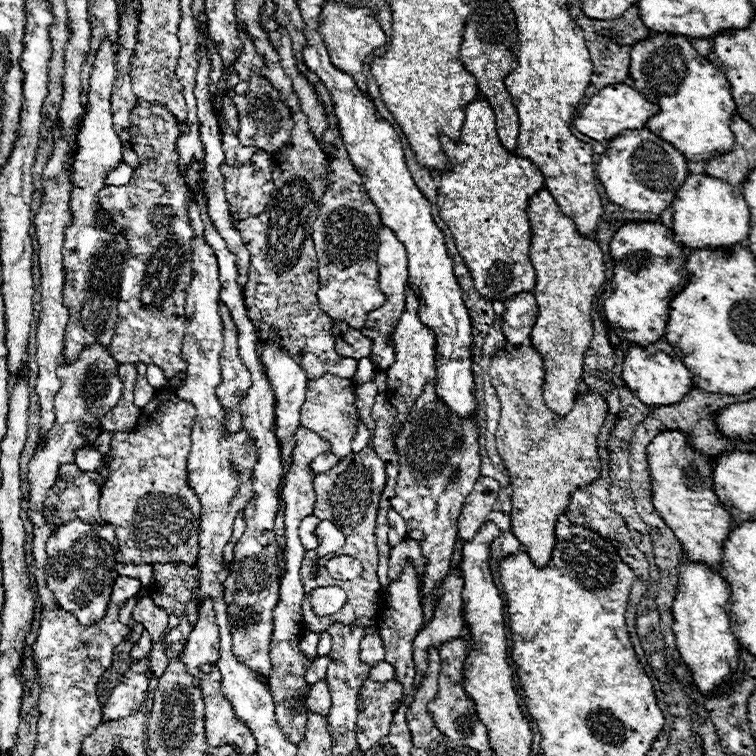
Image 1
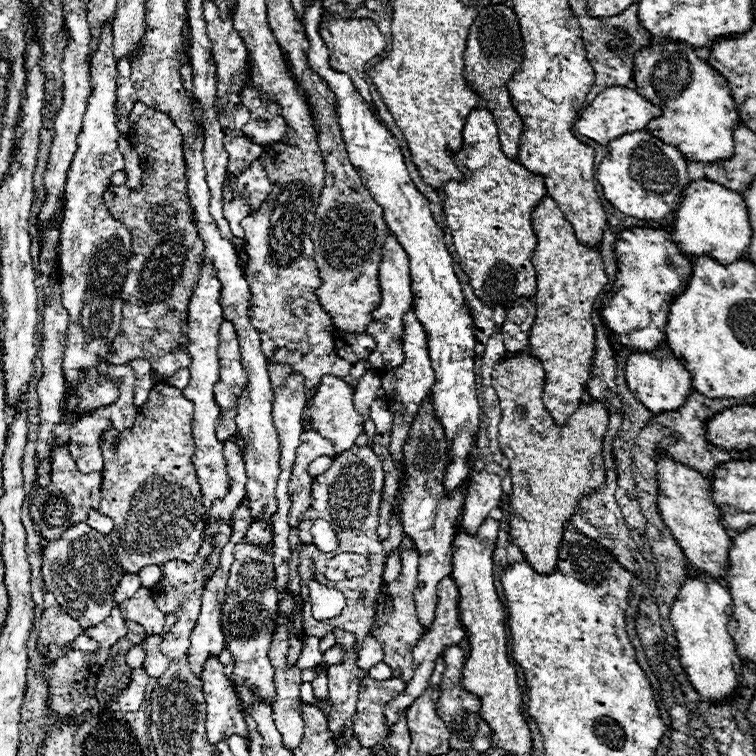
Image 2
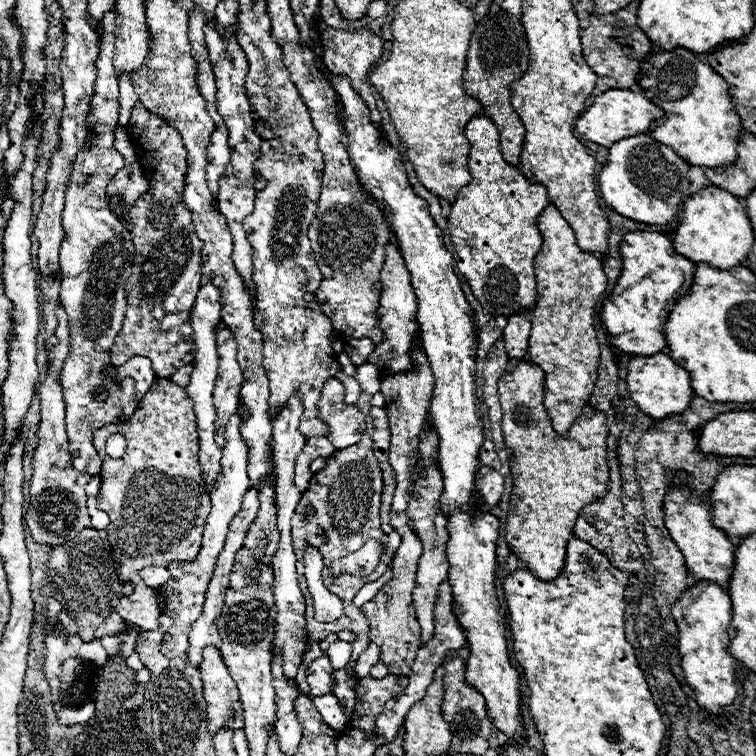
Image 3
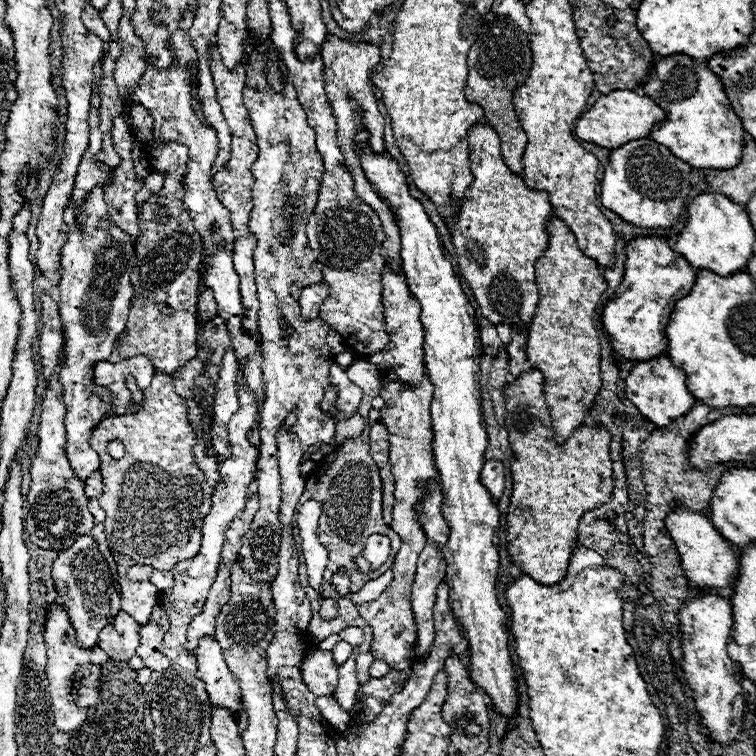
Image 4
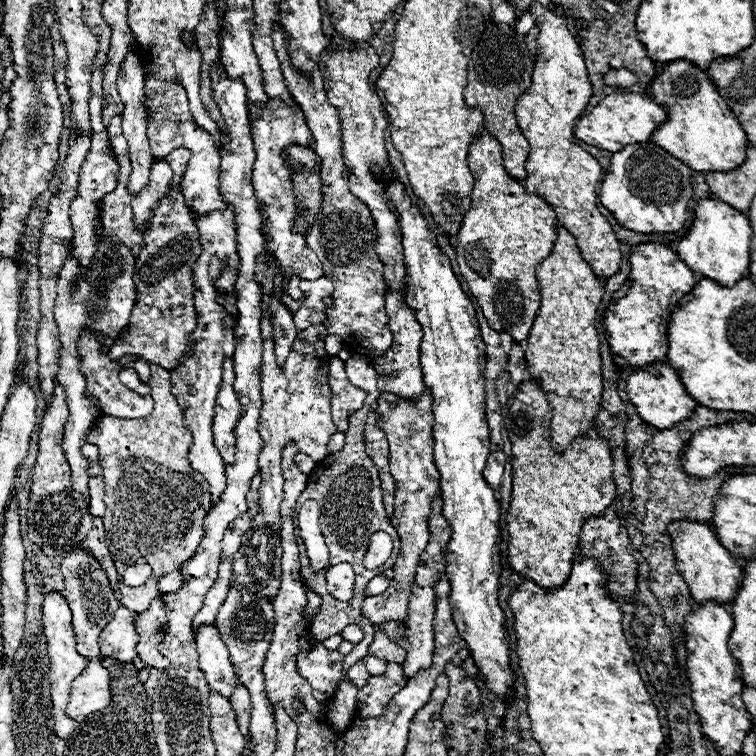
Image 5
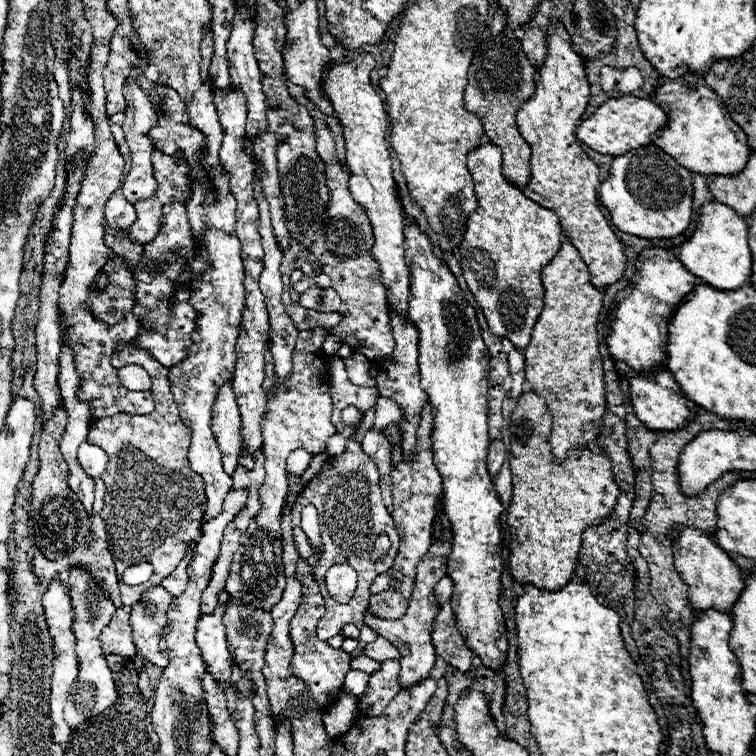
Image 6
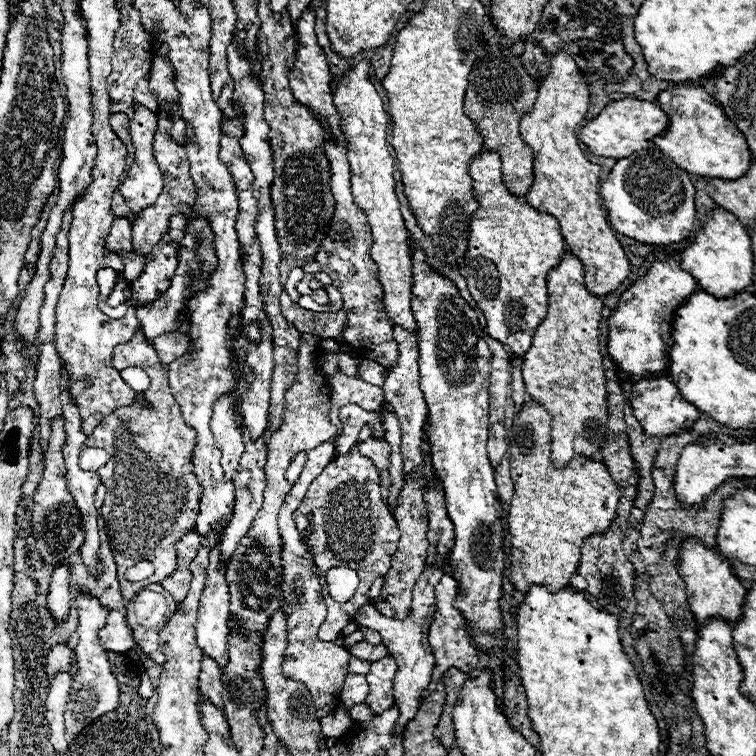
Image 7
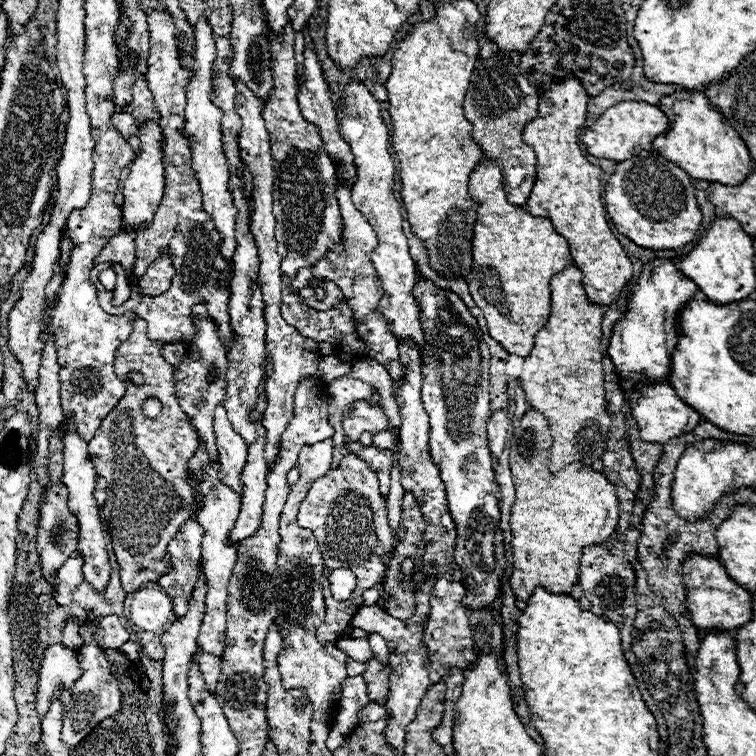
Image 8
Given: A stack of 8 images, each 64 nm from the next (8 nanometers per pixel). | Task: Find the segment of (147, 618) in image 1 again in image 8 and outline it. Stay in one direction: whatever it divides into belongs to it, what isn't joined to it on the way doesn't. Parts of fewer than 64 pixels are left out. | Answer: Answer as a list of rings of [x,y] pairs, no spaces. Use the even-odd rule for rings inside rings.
[[[138,316],[132,336],[116,350],[114,370],[122,380],[126,380],[128,370],[138,370],[144,374],[146,384],[138,388],[128,382],[128,394],[120,400],[120,406],[102,420],[96,436],[88,442],[88,452],[100,456],[94,468],[110,486],[102,506],[102,518],[120,566],[122,588],[126,594],[132,594],[142,588],[142,584],[158,582],[160,576],[172,570],[168,544],[194,514],[196,504],[186,466],[198,450],[198,436],[174,396],[174,366],[160,356],[160,342],[146,338],[146,322]],[[148,398],[158,398],[162,404],[162,412],[156,418],[146,418],[142,412],[142,404]],[[140,566],[146,566],[146,570],[138,572]]]

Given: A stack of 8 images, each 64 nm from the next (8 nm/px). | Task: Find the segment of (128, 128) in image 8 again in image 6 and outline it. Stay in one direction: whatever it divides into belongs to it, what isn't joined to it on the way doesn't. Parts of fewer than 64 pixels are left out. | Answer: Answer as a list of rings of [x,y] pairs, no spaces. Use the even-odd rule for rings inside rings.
[[[124,112],[114,114],[114,116],[110,118],[110,130],[112,130],[112,136],[114,136],[114,140],[116,140],[116,144],[118,144],[120,152],[122,152],[122,156],[124,156],[124,160],[130,162],[130,158],[128,158],[130,152],[128,152],[128,146],[126,146],[124,136],[122,136],[122,120],[124,120]]]

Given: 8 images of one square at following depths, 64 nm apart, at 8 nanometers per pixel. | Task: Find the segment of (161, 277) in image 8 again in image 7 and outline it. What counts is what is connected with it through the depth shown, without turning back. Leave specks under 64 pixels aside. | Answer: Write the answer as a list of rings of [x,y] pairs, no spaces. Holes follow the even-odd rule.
[[[170,216],[168,232],[162,240],[154,246],[154,250],[146,256],[146,264],[142,274],[132,282],[132,298],[128,300],[130,306],[144,306],[146,302],[158,300],[168,288],[170,280],[178,268],[178,250],[176,246],[182,242],[186,230],[186,216]]]

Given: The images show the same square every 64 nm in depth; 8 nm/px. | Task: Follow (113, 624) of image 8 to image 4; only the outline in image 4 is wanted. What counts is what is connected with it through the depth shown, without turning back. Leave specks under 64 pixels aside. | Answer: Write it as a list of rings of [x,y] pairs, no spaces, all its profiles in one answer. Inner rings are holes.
[[[116,614],[114,626],[106,626],[100,632],[98,646],[108,654],[108,658],[120,658],[120,662],[128,662],[138,648],[140,640],[140,624],[134,622],[128,614]]]

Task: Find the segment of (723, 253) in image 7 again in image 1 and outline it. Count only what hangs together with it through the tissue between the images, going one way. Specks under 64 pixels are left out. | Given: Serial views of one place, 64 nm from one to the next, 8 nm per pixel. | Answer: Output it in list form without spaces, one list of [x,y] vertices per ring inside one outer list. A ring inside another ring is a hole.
[[[688,174],[674,196],[672,210],[672,230],[688,248],[728,248],[732,244],[748,242],[750,208],[740,186],[732,186],[708,174]]]

